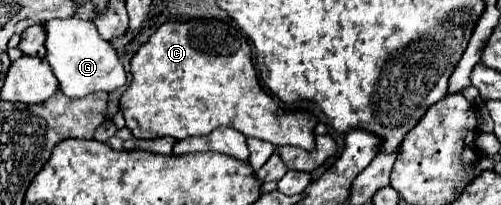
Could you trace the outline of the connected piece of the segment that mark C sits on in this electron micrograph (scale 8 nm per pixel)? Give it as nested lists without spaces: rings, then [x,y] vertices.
[[[164,22],[146,44],[132,58],[132,86],[122,94],[120,110],[124,112],[126,126],[134,138],[160,138],[172,136],[182,140],[186,136],[204,136],[220,126],[230,126],[248,138],[266,140],[274,146],[298,146],[304,150],[314,148],[316,120],[309,112],[296,112],[280,106],[272,96],[260,90],[256,72],[250,60],[250,46],[240,36],[240,30],[222,22]]]

